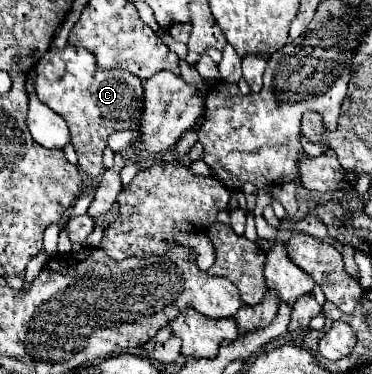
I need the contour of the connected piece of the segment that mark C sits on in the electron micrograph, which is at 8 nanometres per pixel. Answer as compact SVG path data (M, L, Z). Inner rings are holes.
M65 46L65 48L49 48L43 58L35 66L37 80L35 92L43 104L47 104L53 112L65 118L71 130L71 144L79 156L79 168L91 178L99 178L103 172L103 150L107 146L107 136L117 130L137 130L143 114L143 82L133 78L133 74L125 70L97 70L93 64L93 54L85 48Z

